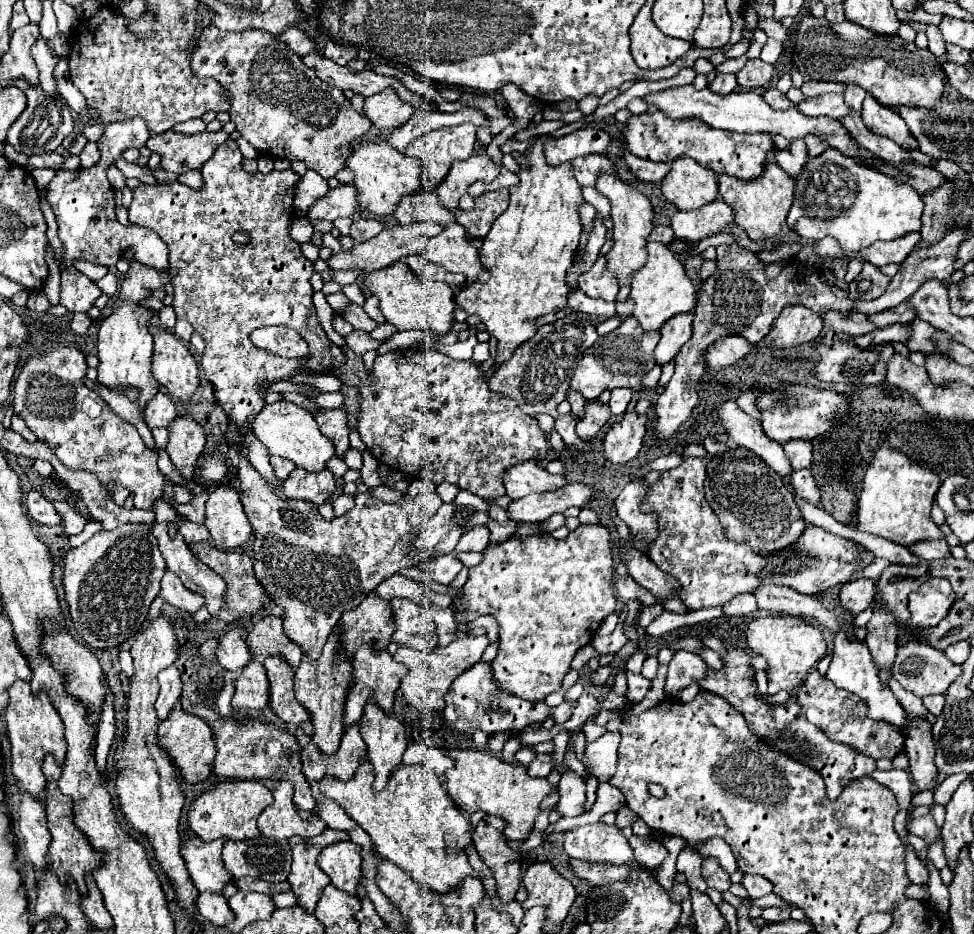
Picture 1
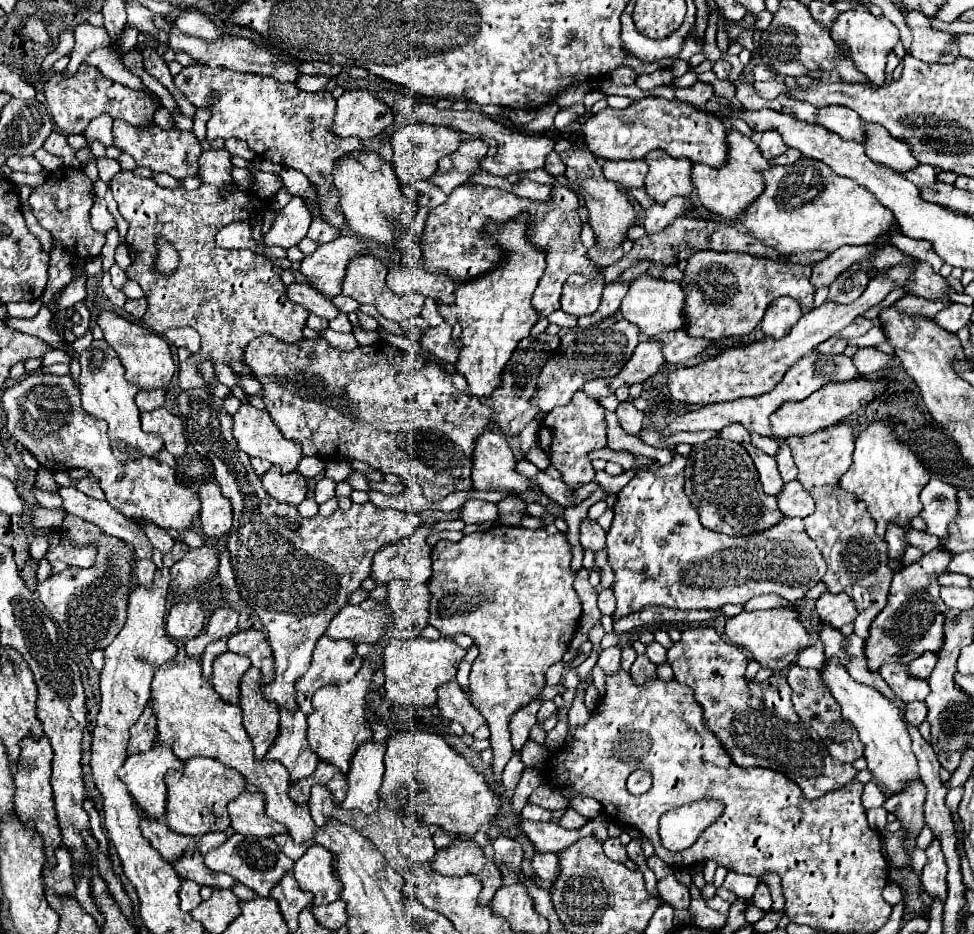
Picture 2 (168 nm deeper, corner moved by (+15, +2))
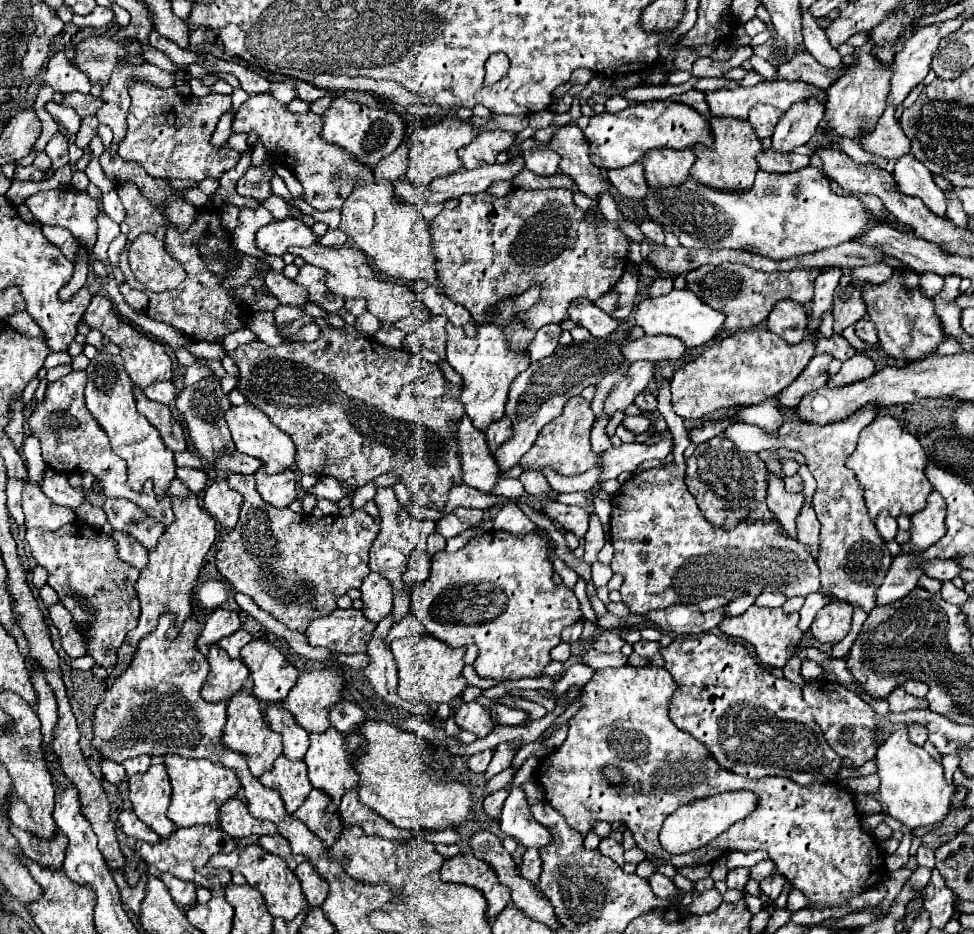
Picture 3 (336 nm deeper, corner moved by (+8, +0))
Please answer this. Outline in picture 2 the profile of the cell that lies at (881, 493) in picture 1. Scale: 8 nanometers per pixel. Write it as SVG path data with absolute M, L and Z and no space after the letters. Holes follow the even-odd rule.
M881 422L869 424L855 440L853 464L841 478L841 488L857 494L867 502L869 514L877 524L877 534L883 536L889 522L895 522L907 528L907 522L921 512L919 492L929 482L929 472L909 450L907 444L901 444L891 428Z

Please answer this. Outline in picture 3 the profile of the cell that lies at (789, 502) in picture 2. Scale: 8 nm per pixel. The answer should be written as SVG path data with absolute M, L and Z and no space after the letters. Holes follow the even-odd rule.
M804 502L798 518L796 518L796 526L798 526L798 540L808 544L816 554L818 554L818 532L820 532L820 522L816 518L816 512L812 508L810 502Z

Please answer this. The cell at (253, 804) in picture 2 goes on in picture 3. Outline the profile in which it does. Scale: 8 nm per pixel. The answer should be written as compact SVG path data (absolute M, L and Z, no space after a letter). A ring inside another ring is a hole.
M230 798L226 804L220 808L220 828L228 832L232 838L242 838L242 836L264 836L264 834L278 834L276 824L256 820L252 814L248 814L248 808L244 806L242 800Z

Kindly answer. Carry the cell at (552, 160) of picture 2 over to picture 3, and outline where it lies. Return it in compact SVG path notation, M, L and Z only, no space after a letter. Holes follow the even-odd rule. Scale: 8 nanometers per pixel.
M526 150L522 152L526 160L526 168L540 176L552 176L558 172L560 166L560 154L554 150Z

